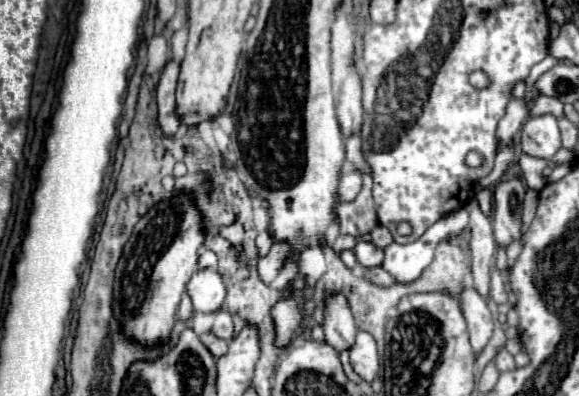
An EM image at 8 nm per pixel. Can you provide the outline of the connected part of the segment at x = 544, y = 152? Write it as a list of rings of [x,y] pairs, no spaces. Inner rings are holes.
[[[553,115],[529,117],[521,129],[521,149],[531,157],[551,159],[561,147],[561,133]]]

